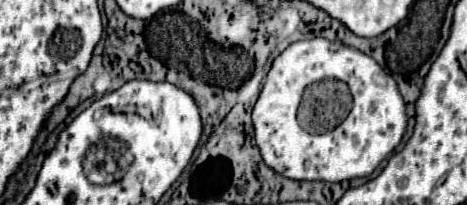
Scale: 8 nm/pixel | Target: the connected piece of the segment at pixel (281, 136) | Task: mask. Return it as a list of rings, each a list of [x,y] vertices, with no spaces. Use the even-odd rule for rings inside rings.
[[[309,39],[295,41],[273,61],[253,107],[253,127],[261,157],[275,173],[295,181],[339,183],[371,175],[391,155],[407,129],[407,113],[395,79],[373,57],[341,41]],[[319,79],[345,81],[353,95],[353,107],[339,127],[325,135],[311,135],[299,129],[295,109],[303,89]]]

